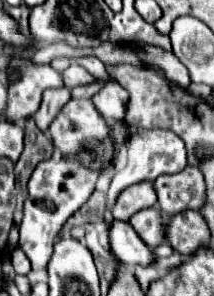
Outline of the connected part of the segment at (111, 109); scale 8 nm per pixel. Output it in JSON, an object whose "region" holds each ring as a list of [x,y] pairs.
{"region":[[[115,80],[105,82],[105,86],[91,100],[93,100],[93,106],[105,118],[123,120],[123,108],[127,104],[127,92],[119,86],[119,82],[115,82]]]}

